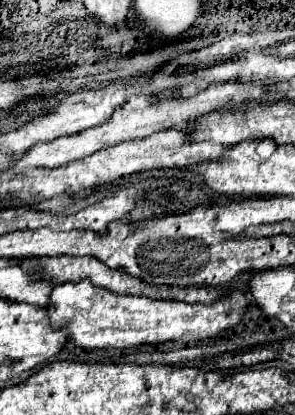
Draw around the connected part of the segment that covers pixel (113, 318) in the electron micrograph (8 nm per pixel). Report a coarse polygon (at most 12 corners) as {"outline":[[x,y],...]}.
{"outline":[[90,279],[54,285],[48,319],[84,349],[178,339],[240,321],[220,303],[120,295]]}

